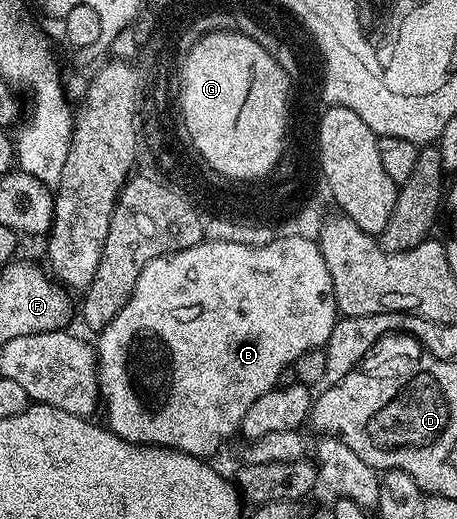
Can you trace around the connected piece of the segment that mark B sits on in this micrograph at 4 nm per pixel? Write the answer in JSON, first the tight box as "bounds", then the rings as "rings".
{"bounds":[95,235,339,459],"rings":[[[277,235],[274,236],[271,243],[267,243],[258,249],[255,247],[247,247],[243,243],[223,243],[222,241],[210,241],[205,239],[202,240],[201,244],[191,247],[190,249],[184,249],[178,253],[171,253],[168,254],[168,256],[151,259],[151,263],[147,263],[147,267],[143,267],[143,271],[135,283],[135,291],[133,295],[127,299],[123,311],[119,311],[119,315],[115,315],[115,319],[111,319],[111,323],[107,323],[107,327],[100,330],[98,337],[101,338],[95,341],[97,364],[100,366],[100,396],[103,398],[103,411],[105,407],[104,424],[115,435],[119,435],[125,441],[130,441],[136,445],[161,445],[164,449],[180,449],[183,453],[190,453],[192,457],[209,459],[209,456],[224,443],[225,437],[231,436],[232,433],[236,434],[238,430],[240,430],[243,415],[247,415],[247,410],[251,407],[251,403],[255,403],[255,399],[259,399],[259,395],[267,395],[267,391],[277,388],[276,380],[281,371],[290,368],[293,362],[299,359],[299,355],[303,355],[303,351],[320,349],[325,346],[337,320],[339,320],[339,314],[337,312],[337,304],[335,303],[335,287],[331,283],[331,271],[327,271],[327,263],[323,263],[321,248],[317,246],[316,240],[311,238],[282,237]]]}

